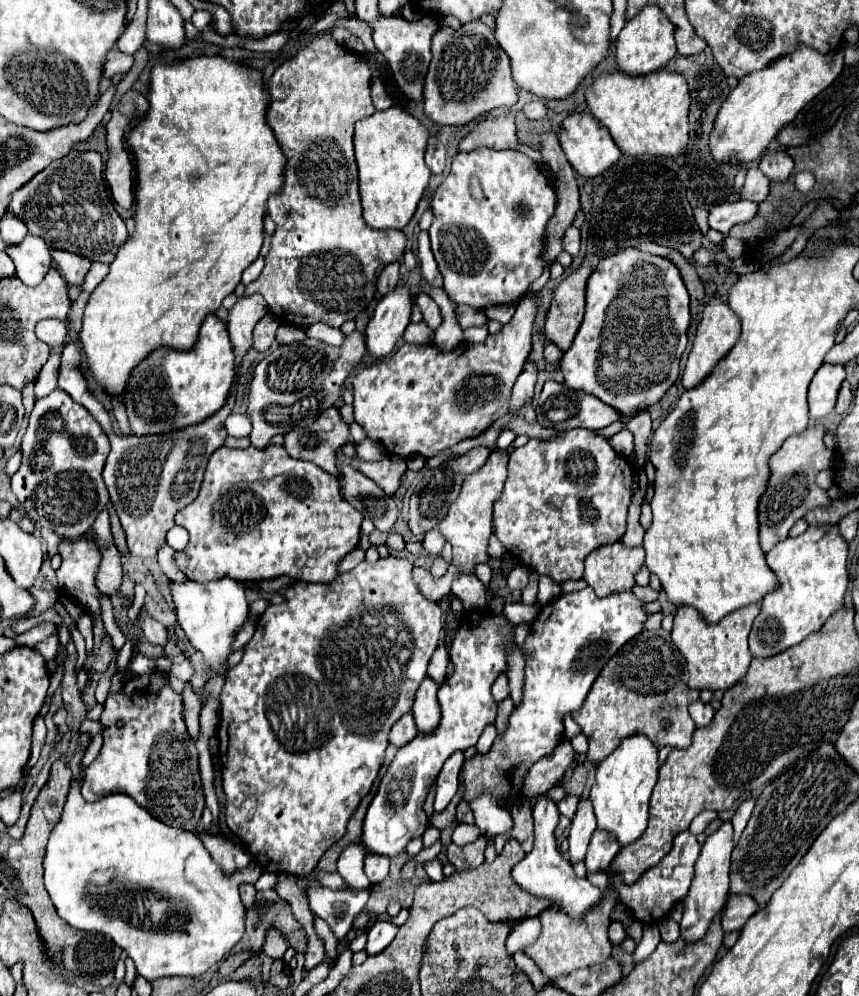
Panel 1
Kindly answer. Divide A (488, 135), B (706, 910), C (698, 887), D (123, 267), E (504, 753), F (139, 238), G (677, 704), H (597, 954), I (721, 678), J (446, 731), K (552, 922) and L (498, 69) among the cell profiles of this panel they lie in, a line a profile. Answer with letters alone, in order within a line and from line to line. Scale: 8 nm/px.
A
B C
D F
E
G
H K
I
J
L

